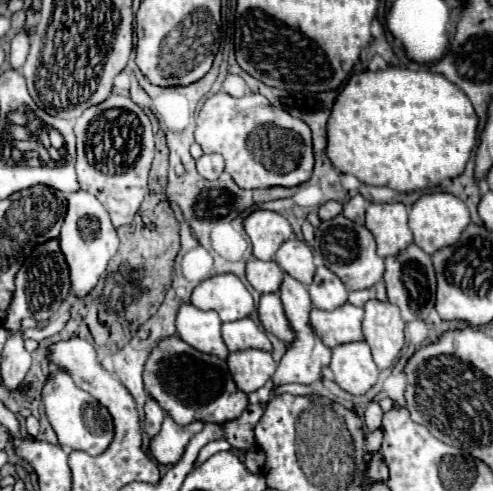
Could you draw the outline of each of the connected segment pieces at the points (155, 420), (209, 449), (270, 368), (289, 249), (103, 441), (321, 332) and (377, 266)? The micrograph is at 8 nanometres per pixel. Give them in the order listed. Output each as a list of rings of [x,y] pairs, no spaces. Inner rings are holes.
[[[148,397],[148,401],[144,403],[144,431],[146,431],[150,437],[160,431],[160,423],[162,423],[164,415],[166,415],[166,413],[164,413],[162,407],[158,405],[158,401],[152,399],[152,397]]]
[[[226,439],[212,441],[212,443],[208,443],[208,445],[204,445],[204,447],[202,447],[202,451],[200,451],[200,455],[198,455],[198,461],[196,461],[196,465],[200,465],[202,461],[210,459],[212,455],[216,455],[216,453],[220,453],[220,451],[230,451],[230,449],[232,449],[232,447],[230,447],[230,443],[228,443]]]
[[[262,349],[234,351],[226,361],[238,389],[244,393],[260,389],[276,371],[276,361],[268,351]]]
[[[288,239],[278,251],[276,251],[276,263],[292,275],[296,281],[308,285],[312,283],[316,265],[310,247],[300,239]]]
[[[58,371],[52,381],[46,381],[42,391],[42,401],[46,409],[46,417],[52,425],[52,429],[58,435],[58,441],[62,447],[68,449],[80,449],[88,455],[96,457],[104,453],[110,443],[114,441],[114,421],[112,415],[104,405],[100,405],[92,395],[78,389],[70,375],[64,375],[64,371]]]
[[[344,303],[332,311],[322,311],[322,309],[310,311],[312,329],[328,347],[360,341],[362,317],[364,317],[362,307],[356,307],[352,303]]]
[[[338,215],[330,221],[322,221],[316,227],[316,237],[310,243],[312,249],[316,251],[316,255],[320,257],[320,261],[340,277],[340,281],[344,283],[344,287],[348,291],[358,291],[358,289],[366,289],[372,287],[374,283],[382,281],[384,275],[384,259],[376,255],[376,241],[372,237],[372,233],[364,227],[358,225],[350,219],[346,219],[344,215]],[[348,235],[350,235],[350,251],[348,251]]]

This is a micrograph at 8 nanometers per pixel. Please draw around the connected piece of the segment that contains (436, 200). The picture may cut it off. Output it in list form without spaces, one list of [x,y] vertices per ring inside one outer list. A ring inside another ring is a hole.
[[[432,193],[422,195],[412,207],[410,207],[410,229],[414,233],[414,243],[424,249],[428,255],[436,253],[440,247],[452,245],[460,239],[460,231],[470,223],[468,207],[462,199],[458,199],[452,193]]]

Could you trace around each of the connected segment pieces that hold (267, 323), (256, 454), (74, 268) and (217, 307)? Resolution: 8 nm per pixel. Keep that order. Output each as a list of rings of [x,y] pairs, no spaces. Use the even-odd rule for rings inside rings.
[[[264,293],[258,303],[258,317],[262,327],[276,335],[280,341],[292,341],[292,329],[288,327],[288,319],[284,319],[284,309],[278,293]]]
[[[248,451],[244,457],[244,465],[250,473],[260,473],[262,465],[264,465],[264,455],[262,451]]]
[[[86,191],[68,195],[68,215],[60,233],[60,249],[70,269],[70,291],[78,299],[84,299],[96,287],[100,275],[106,271],[108,261],[118,251],[116,229],[110,221],[108,211],[104,211],[102,203],[94,195],[88,195]]]
[[[214,275],[204,279],[190,297],[202,311],[216,311],[222,321],[236,321],[250,315],[254,299],[236,275]]]

